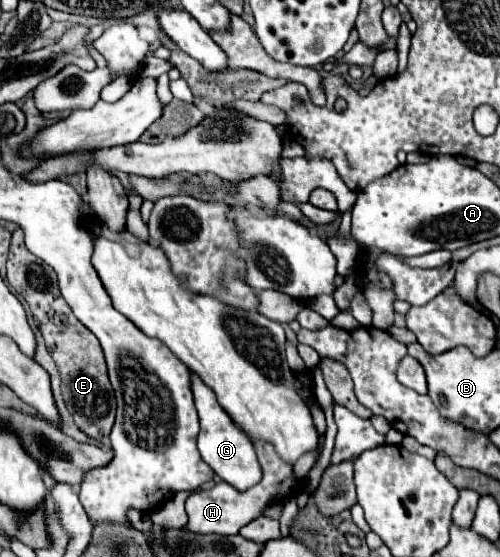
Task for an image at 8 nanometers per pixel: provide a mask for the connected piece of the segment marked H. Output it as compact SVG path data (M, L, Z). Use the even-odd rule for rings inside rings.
M255 443L255 451L257 451L257 457L259 457L259 463L261 463L261 469L263 469L263 479L255 485L255 487L251 487L251 489L247 489L247 491L237 491L237 489L233 489L231 485L227 485L225 481L223 483L217 483L213 489L209 489L209 491L193 491L191 495L189 495L189 499L187 499L187 505L185 505L185 509L187 509L187 517L189 517L189 521L187 521L187 525L183 527L185 531L193 531L193 533L197 533L197 535L211 535L211 533L215 533L215 535L235 535L235 533L239 533L239 529L243 527L243 525L247 525L249 521L253 521L253 519L257 519L257 517L261 517L261 513L263 513L263 509L265 509L265 505L271 501L271 499L275 499L275 497L289 497L289 495L293 495L295 491L297 491L297 487L299 487L299 481L295 481L295 477L293 477L293 471L291 471L291 465L287 465L285 461L281 461L279 457L277 457L277 453L273 451L273 447L271 447L271 443ZM293 477L293 489L285 489L285 483L289 481Z

